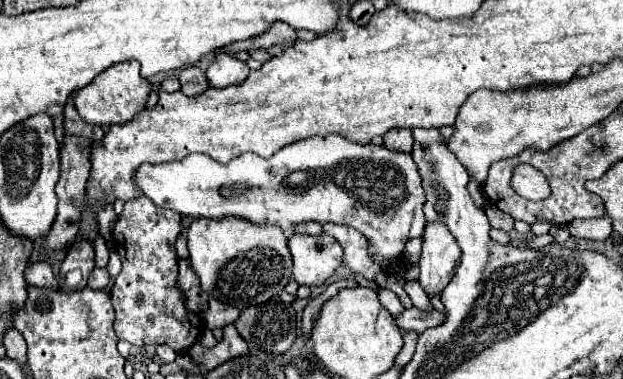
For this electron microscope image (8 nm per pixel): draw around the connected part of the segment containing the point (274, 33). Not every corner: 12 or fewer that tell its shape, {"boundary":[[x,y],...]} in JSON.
{"boundary":[[283,22],[271,30],[221,48],[235,54],[239,50],[289,46],[297,40],[295,30]]}

